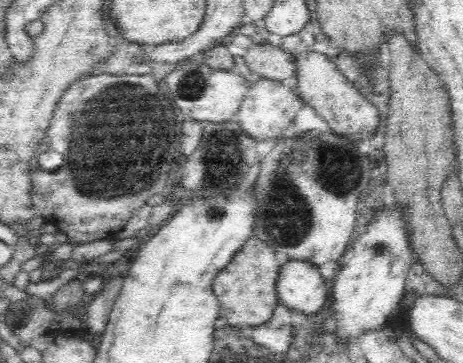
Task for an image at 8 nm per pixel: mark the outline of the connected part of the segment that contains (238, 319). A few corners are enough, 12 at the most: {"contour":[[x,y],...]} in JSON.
{"contour":[[255,236],[213,280],[219,316],[247,330],[277,304],[282,264]]}

